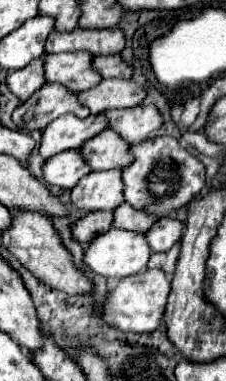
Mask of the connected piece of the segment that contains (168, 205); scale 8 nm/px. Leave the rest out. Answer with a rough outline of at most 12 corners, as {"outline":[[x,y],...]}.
{"outline":[[173,137],[131,147],[125,201],[167,217],[205,187]]}

